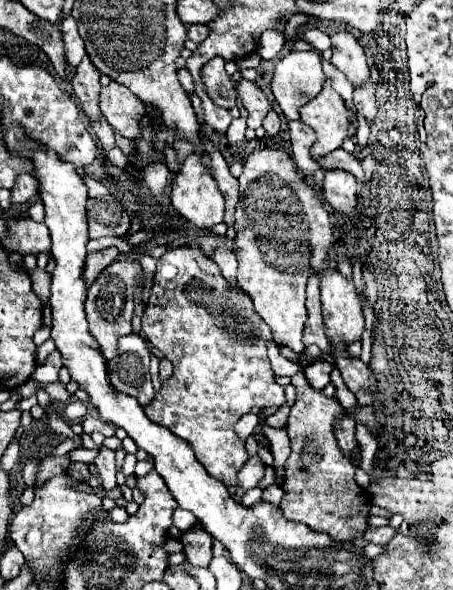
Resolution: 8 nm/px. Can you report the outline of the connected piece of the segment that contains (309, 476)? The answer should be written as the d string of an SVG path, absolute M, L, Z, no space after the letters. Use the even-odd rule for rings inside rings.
M303 371L291 377L297 389L297 401L287 419L287 435L291 439L291 455L285 465L281 511L289 521L309 525L313 531L323 531L337 541L361 538L371 517L370 495L355 483L355 465L337 447L335 425L343 415L337 399L329 399L323 391L315 391Z

